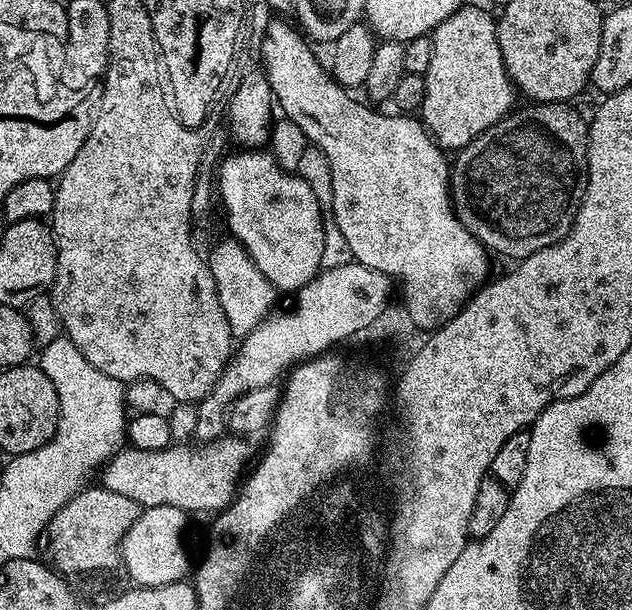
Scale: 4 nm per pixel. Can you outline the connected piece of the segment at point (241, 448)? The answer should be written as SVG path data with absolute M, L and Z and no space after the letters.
M225 434L219 440L201 443L197 452L188 448L192 446L184 442L162 450L138 450L125 446L104 465L102 484L103 487L114 490L114 494L134 498L141 509L174 506L189 514L215 514L236 497L242 477L254 460L251 442L251 439L241 435Z

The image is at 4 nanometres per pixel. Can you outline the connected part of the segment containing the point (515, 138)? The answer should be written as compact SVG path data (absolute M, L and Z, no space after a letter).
M532 102L527 105L529 108L523 108L523 106L517 107L515 110L508 113L508 115L502 117L498 123L494 126L490 126L483 132L482 134L478 134L478 138L474 138L471 142L466 145L465 148L459 149L455 153L454 163L450 168L450 191L452 193L452 207L456 209L456 217L460 219L462 222L462 226L466 226L466 230L470 230L470 234L474 234L474 238L478 238L481 244L484 245L485 249L489 253L495 254L497 252L500 256L516 256L512 258L523 258L529 256L530 254L534 254L538 250L542 250L546 246L550 246L551 244L559 244L562 237L565 236L567 232L572 229L572 224L576 221L576 215L578 214L578 210L580 209L580 203L582 202L582 198L584 197L584 191L586 190L586 182L588 181L588 124L586 123L585 117L584 120L579 116L578 113L575 112L571 107L573 106L568 102L557 102L555 104L546 104L543 102Z

